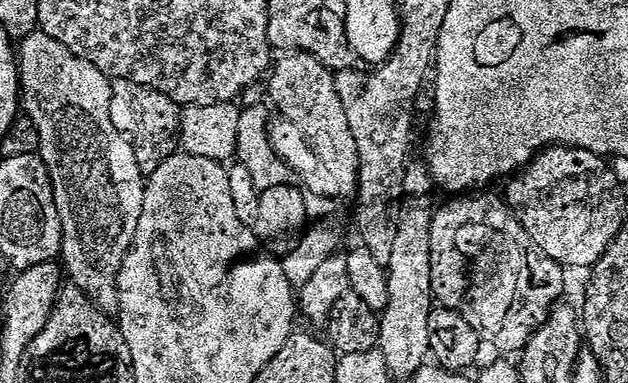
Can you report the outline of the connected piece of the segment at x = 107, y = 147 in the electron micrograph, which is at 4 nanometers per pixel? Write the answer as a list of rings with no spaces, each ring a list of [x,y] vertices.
[[[39,30],[19,41],[18,71],[18,96],[22,101],[22,112],[32,119],[32,128],[36,131],[35,147],[50,174],[54,206],[60,219],[58,256],[62,261],[63,271],[67,279],[76,284],[78,290],[84,292],[101,312],[115,313],[116,275],[122,266],[122,258],[132,245],[134,230],[142,214],[146,176],[138,170],[132,140],[128,136],[120,136],[115,122],[112,121],[114,97],[109,77],[102,70],[98,70],[98,66],[74,54],[66,46],[62,46],[62,42]]]

